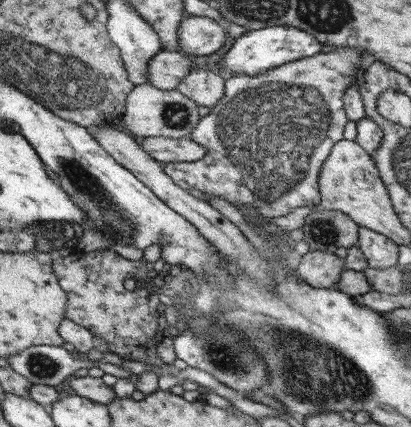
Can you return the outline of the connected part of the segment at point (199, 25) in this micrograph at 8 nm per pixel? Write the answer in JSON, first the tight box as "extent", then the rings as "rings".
{"extent":[179,16,224,56],"rings":[[[187,16],[179,27],[179,44],[188,55],[210,56],[224,43],[224,24],[211,17]]]}

